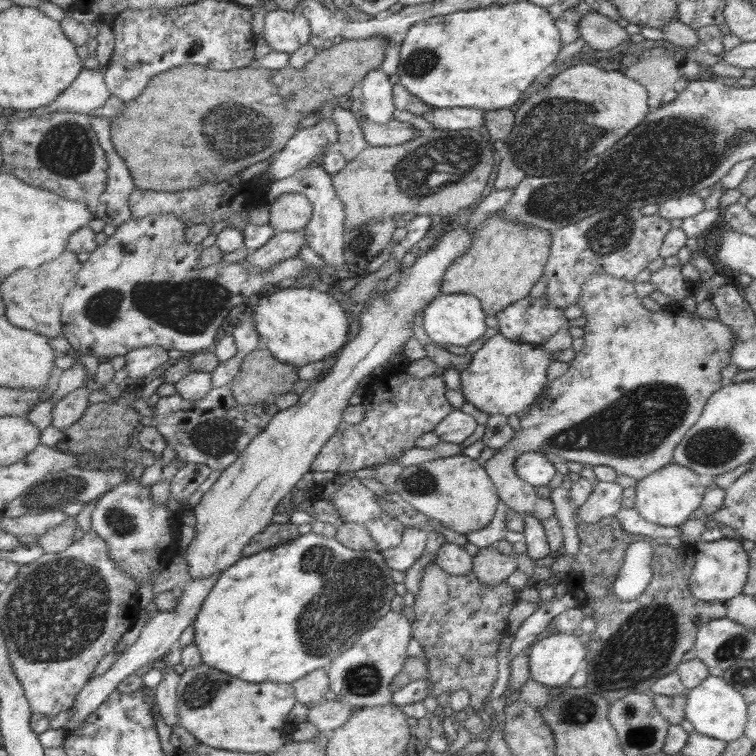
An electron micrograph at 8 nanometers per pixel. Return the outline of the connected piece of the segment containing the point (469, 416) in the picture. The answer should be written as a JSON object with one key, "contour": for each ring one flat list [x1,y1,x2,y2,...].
{"contour":[[460,407,449,414,449,417,442,421,440,425,437,425,435,431,442,437,444,442,462,444,478,430,478,426,480,426,480,423,473,412,464,411]]}

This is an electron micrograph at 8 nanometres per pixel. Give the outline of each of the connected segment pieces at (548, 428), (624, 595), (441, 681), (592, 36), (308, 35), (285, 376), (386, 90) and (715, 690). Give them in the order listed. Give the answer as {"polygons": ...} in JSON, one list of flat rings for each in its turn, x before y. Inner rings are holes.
{"polygons":[[[602,273,592,275,584,285,581,300,577,302,584,309,584,317,587,319,587,324,584,327,586,340,584,348,576,354,576,358,571,362,568,374,558,378,558,380,551,381,551,386,542,395,541,401,531,411,524,415,521,419,521,431,517,432,517,436,513,438,510,444,502,448,500,451,496,451,488,462,485,462,485,466,490,474,490,477,494,480,496,487,498,487,501,500,510,508,514,509,516,513,520,513,523,517,526,515,534,515,541,520,548,520,548,518,554,518,557,510,556,503,553,498,542,498,538,496,536,492,536,486,527,482,522,476,518,475,517,458,522,456,525,452,553,452,558,454,562,460,573,461,584,464,596,466,612,466,619,474,626,475,635,479,640,479,636,484,636,504,634,504,635,510,639,512,641,520,647,520,647,522,653,523,659,526,674,526,678,527,688,522,688,516,695,510,700,508,702,504,704,492,704,484,700,482,700,475,691,469,685,468,678,464,673,463,672,453,676,445,685,436,685,432,694,426,694,423,699,419,702,414,704,405,708,400,708,397,719,388,722,388,725,381,721,377,723,368,726,368,731,363,731,354,733,353,733,346,735,343,735,332,726,326,720,319,715,318,701,318,696,313,689,313,684,309,676,312,669,312,668,310,651,311,646,309,641,299,636,295,634,291,634,282,628,282,619,278,616,278,610,273]],[[648,542,631,543,625,552,625,562,615,582,615,593,622,602,639,598,652,580,653,548]],[[435,562,428,565,422,588,416,596,416,620,413,623,413,638,423,646,428,656,430,692,436,696,451,694,466,689,472,692,472,706,478,708,479,713,484,710,486,698,494,692,500,676,498,668,498,650,502,648,502,640,510,634,510,614,516,606,519,591,510,584,502,583,498,586,487,585,478,578,475,571,465,575,450,574]],[[596,11,582,19,580,32,588,46,596,51,614,50,614,48,622,46,624,40,629,38,625,28,622,28,616,19,610,19]],[[278,9,269,12,265,21,265,39,278,52,294,54,314,36,310,19,294,11]],[[262,346,245,358,240,374,230,386,238,402,242,404,254,405,256,402,275,400,280,395,292,392,292,388,302,379,299,375,301,368,302,366,282,362,273,351]],[[382,68,367,74,362,83,363,115,367,115,374,123,389,124,399,110,395,103,395,84,390,82,390,75]],[[707,676,698,686,686,693,685,719,694,726,694,731,717,740,734,742,744,735,748,722,747,702,723,677]]]}

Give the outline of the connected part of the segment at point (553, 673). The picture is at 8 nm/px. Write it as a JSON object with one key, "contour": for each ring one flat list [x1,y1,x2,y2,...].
{"contour":[[557,632,541,641,533,641,531,652,533,678,551,687,570,686,574,674,587,664,588,650,587,640,580,633]]}

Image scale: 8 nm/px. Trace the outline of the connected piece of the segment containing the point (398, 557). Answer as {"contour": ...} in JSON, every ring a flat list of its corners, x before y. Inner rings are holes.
{"contour":[[406,527,401,546,383,552,390,568,407,573,428,552,428,536,430,533,420,528]]}

